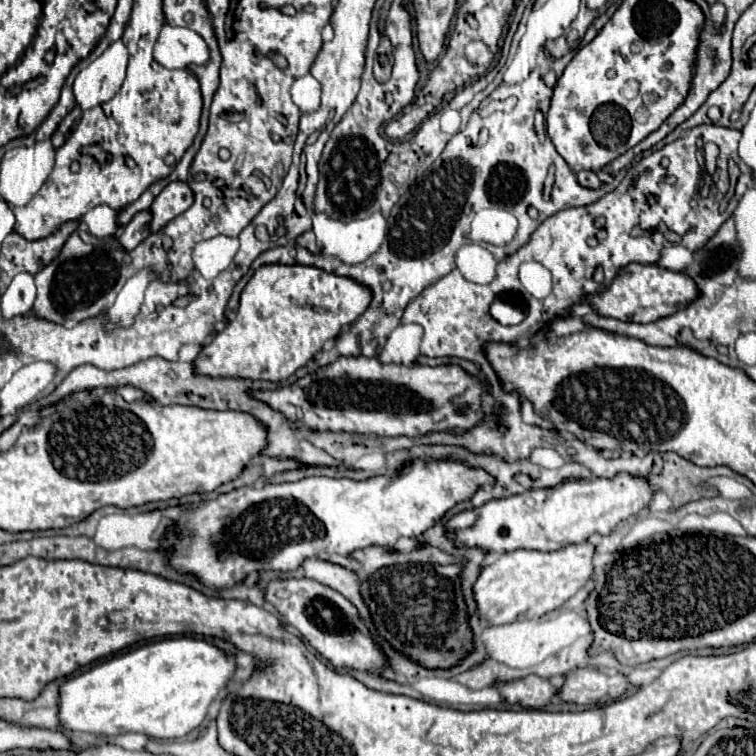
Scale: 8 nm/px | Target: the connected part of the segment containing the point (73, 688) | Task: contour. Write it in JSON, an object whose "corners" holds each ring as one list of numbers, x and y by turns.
{"corners":[[191,636,157,640,139,646,131,652,125,652,121,656,115,656,113,660,97,664,75,678,69,678,61,686,59,718,65,728,91,732,91,734,117,736,125,732,141,732,159,740,181,738,203,722,207,708,217,698,217,694,229,686,235,672,237,672,235,656,225,654,221,648,217,648,207,640,199,640]]}

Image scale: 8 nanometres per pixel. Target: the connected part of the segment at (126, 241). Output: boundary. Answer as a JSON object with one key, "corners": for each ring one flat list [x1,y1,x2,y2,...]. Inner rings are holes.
{"corners":[[139,212,139,214,135,214,135,218,127,226,123,226,117,242,125,250,133,250,137,244,141,244,151,234,149,232,149,222,151,222,151,212]]}

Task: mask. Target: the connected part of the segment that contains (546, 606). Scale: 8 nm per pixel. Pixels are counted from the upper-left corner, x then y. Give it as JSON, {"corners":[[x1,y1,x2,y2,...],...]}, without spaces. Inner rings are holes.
{"corners":[[585,542,565,546,557,552,515,550,499,556,499,560,481,570,479,578,473,584,473,600,477,604,479,618,483,622,499,626,537,618,559,608,587,580,591,580,593,550,595,548]]}

